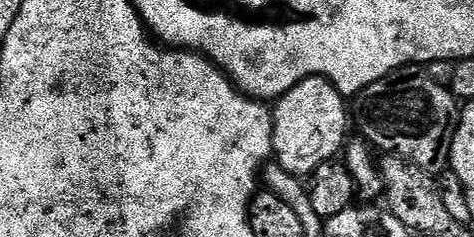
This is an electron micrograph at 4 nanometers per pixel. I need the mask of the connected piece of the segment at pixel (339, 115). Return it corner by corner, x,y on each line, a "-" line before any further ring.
309,77
277,100
273,121
273,159
290,175
310,177
326,159
336,158
344,150
349,127
349,103
327,79

